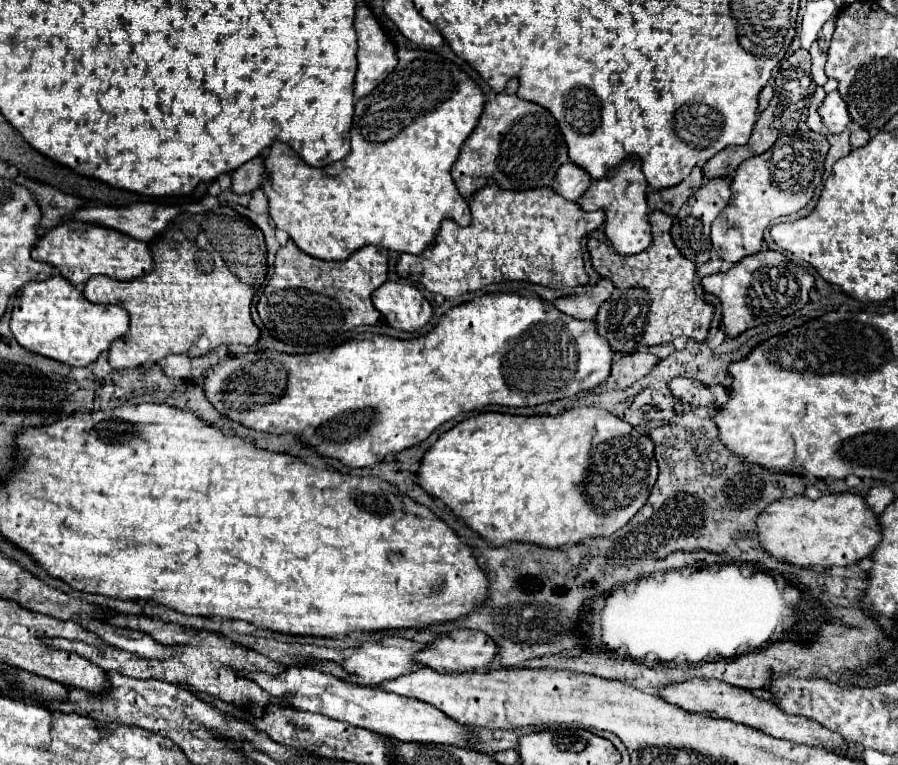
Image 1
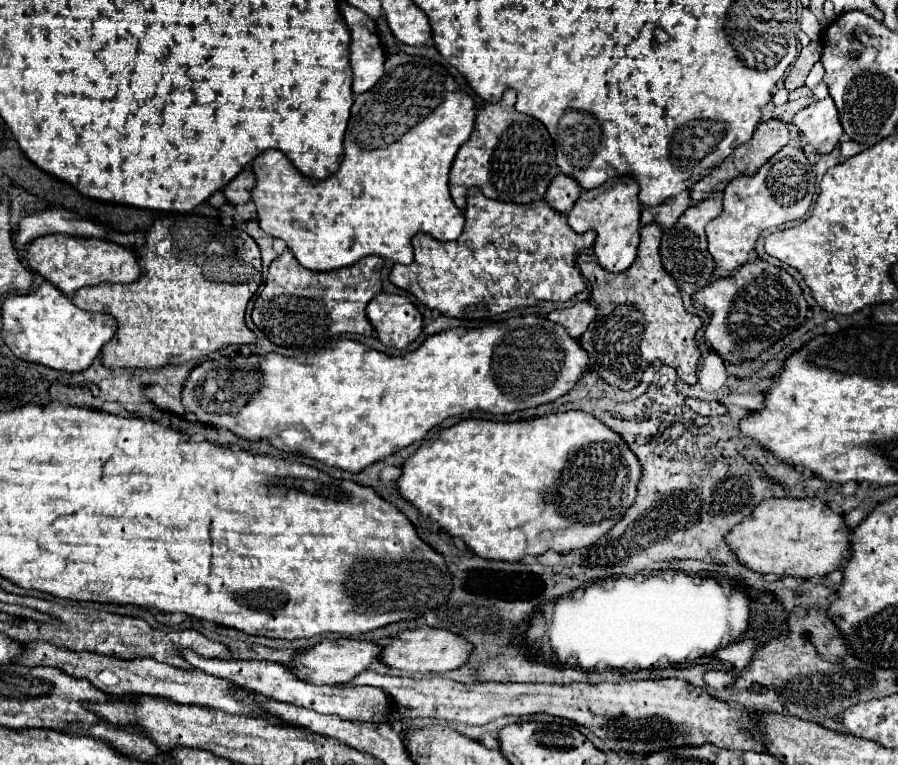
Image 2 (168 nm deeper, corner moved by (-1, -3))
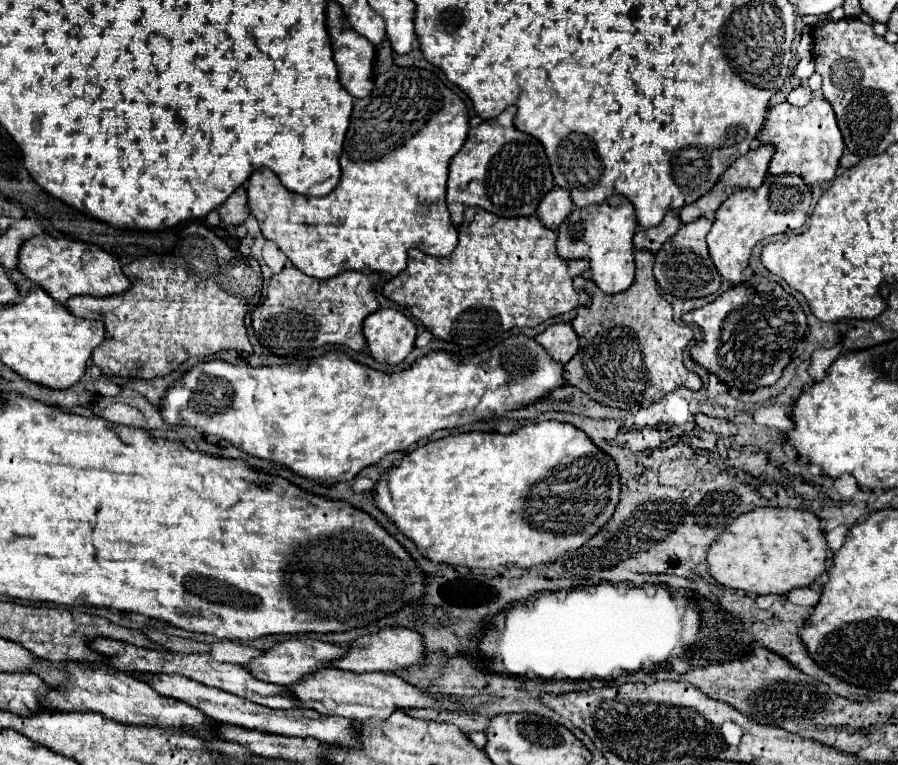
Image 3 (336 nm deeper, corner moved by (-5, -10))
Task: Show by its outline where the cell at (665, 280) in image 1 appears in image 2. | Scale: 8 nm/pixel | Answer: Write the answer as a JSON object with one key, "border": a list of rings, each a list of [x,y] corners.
{"border":[[[645,225],[641,229],[641,243],[635,263],[619,275],[597,265],[595,255],[581,253],[577,257],[577,267],[591,285],[589,301],[597,307],[597,317],[581,335],[581,347],[589,355],[589,369],[595,371],[607,385],[621,391],[635,389],[643,371],[655,361],[673,367],[685,383],[697,383],[695,371],[701,353],[693,339],[703,323],[697,315],[683,309],[681,291],[661,265],[659,243],[661,227]]]}

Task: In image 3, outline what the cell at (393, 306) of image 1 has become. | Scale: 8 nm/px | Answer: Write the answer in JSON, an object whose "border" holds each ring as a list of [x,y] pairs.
{"border":[[[379,308],[365,318],[363,334],[375,360],[399,364],[415,346],[417,326],[395,308]]]}

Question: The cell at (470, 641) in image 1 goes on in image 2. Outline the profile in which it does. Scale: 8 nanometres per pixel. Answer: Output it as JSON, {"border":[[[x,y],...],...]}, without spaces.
{"border":[[[429,625],[401,631],[391,637],[391,643],[383,647],[381,651],[381,663],[393,669],[407,671],[411,675],[425,675],[425,673],[445,673],[451,669],[457,669],[465,663],[465,659],[471,655],[471,645],[463,641],[463,637],[455,633],[447,633],[445,629],[433,629]]]}

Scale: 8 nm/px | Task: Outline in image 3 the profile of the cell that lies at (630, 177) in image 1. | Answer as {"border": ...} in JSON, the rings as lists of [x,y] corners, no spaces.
{"border":[[[609,196],[603,204],[575,208],[559,226],[557,254],[561,258],[589,258],[593,282],[607,294],[627,290],[635,278],[633,236],[637,228],[635,206],[625,196]]]}

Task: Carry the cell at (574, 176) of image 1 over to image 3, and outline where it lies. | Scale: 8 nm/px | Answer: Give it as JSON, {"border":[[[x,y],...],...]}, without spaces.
{"border":[[[555,186],[553,192],[549,192],[545,196],[545,200],[541,200],[539,208],[537,208],[537,216],[541,218],[541,222],[547,228],[559,228],[559,224],[569,216],[569,212],[575,208],[569,192],[565,188]]]}

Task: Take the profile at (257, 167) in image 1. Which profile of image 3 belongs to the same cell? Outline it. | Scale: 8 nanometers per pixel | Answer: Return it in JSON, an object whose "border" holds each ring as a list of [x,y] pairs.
{"border":[[[239,186],[239,188],[219,206],[219,214],[221,214],[221,220],[223,220],[225,224],[233,224],[233,226],[243,224],[243,220],[249,216],[247,190],[245,190],[243,186]]]}

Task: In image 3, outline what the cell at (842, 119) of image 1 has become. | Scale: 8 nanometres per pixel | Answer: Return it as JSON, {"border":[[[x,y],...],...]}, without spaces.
{"border":[[[813,98],[807,106],[801,108],[791,106],[789,102],[771,108],[759,138],[761,142],[771,142],[777,146],[777,152],[773,154],[769,164],[771,174],[799,174],[803,180],[807,180],[809,186],[831,182],[835,178],[839,158],[845,150],[835,112],[823,98]]]}

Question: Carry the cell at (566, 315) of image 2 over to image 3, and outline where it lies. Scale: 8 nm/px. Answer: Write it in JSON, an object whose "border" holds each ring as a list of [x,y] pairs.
{"border":[[[559,322],[547,326],[545,332],[537,336],[537,342],[549,350],[555,360],[567,364],[579,350],[579,334],[573,330],[571,322]]]}

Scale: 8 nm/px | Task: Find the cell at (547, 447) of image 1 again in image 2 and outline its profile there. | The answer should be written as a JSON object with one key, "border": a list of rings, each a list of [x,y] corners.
{"border":[[[565,411],[565,413],[553,413],[547,417],[537,417],[531,421],[517,421],[517,423],[497,423],[497,421],[485,421],[485,419],[463,419],[457,425],[443,429],[435,433],[429,443],[423,443],[403,465],[401,475],[397,479],[399,497],[409,501],[423,517],[431,517],[441,531],[449,533],[451,537],[459,537],[465,541],[465,545],[483,559],[493,561],[517,561],[525,555],[543,555],[545,551],[557,551],[557,553],[569,553],[575,549],[583,549],[593,545],[599,537],[603,537],[617,519],[629,509],[629,505],[635,501],[637,495],[637,481],[641,475],[641,465],[637,457],[631,453],[631,449],[621,441],[617,433],[607,429],[599,419],[595,419],[589,413],[583,411]]]}

